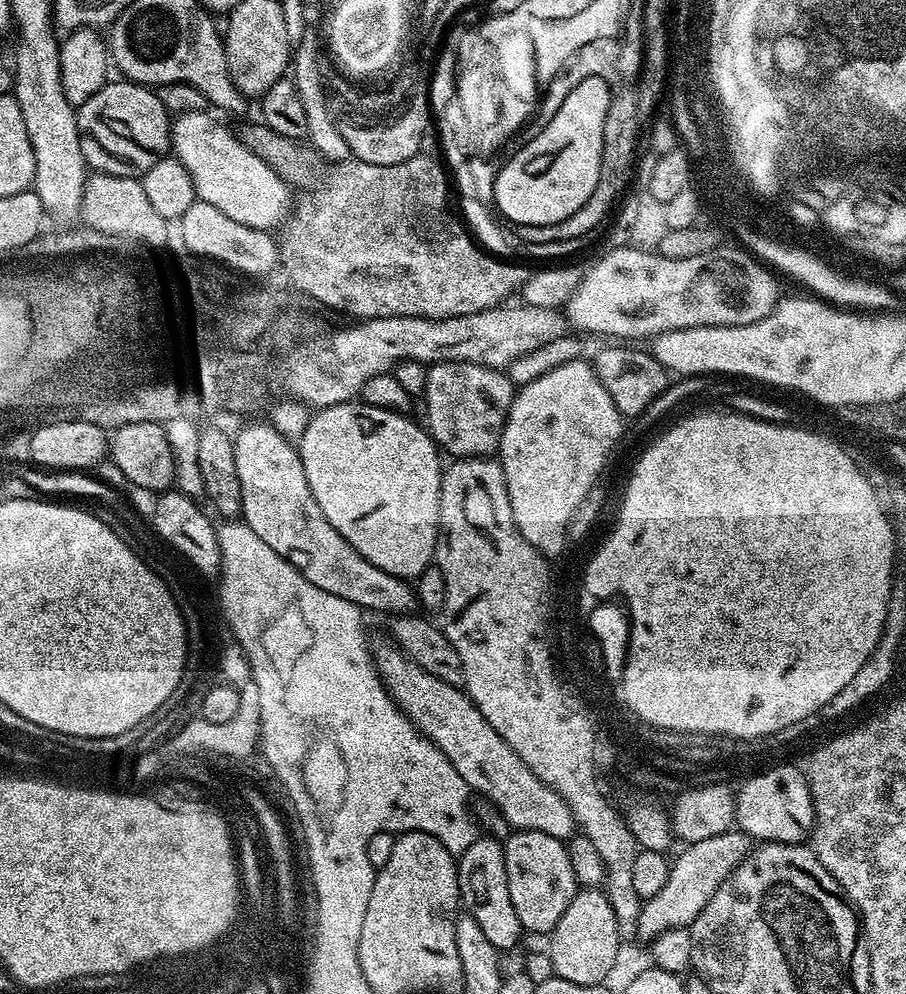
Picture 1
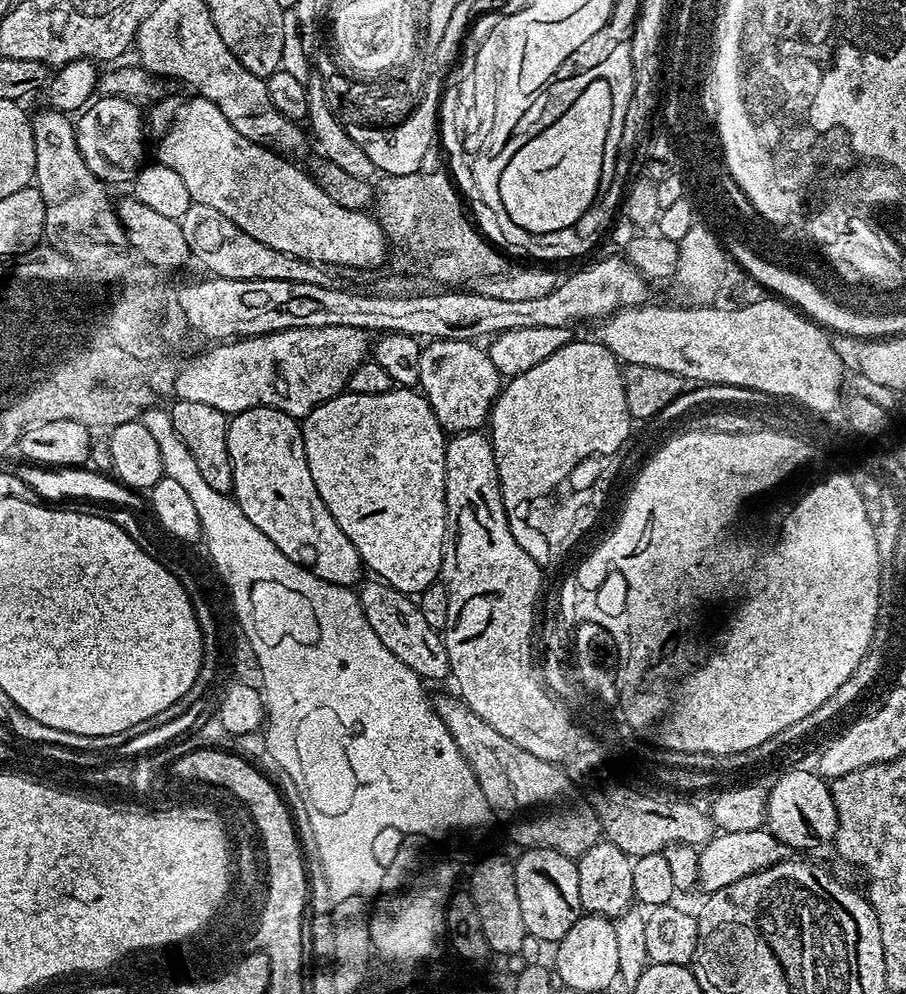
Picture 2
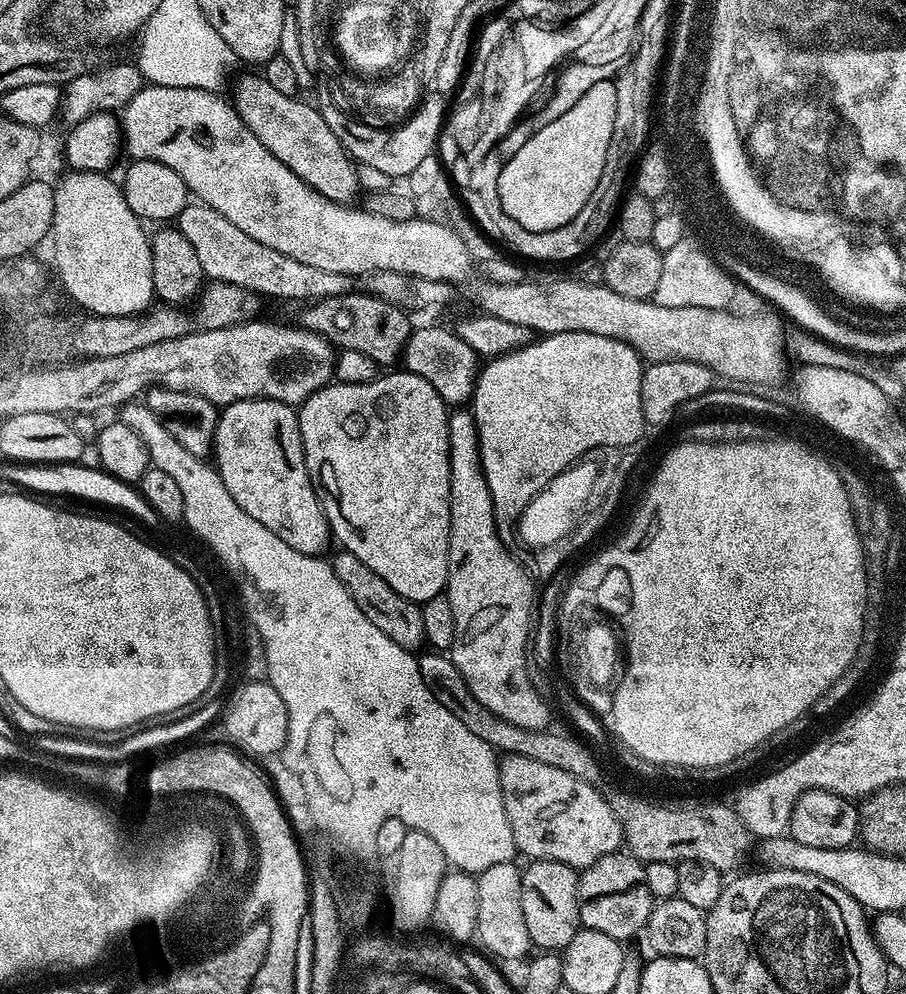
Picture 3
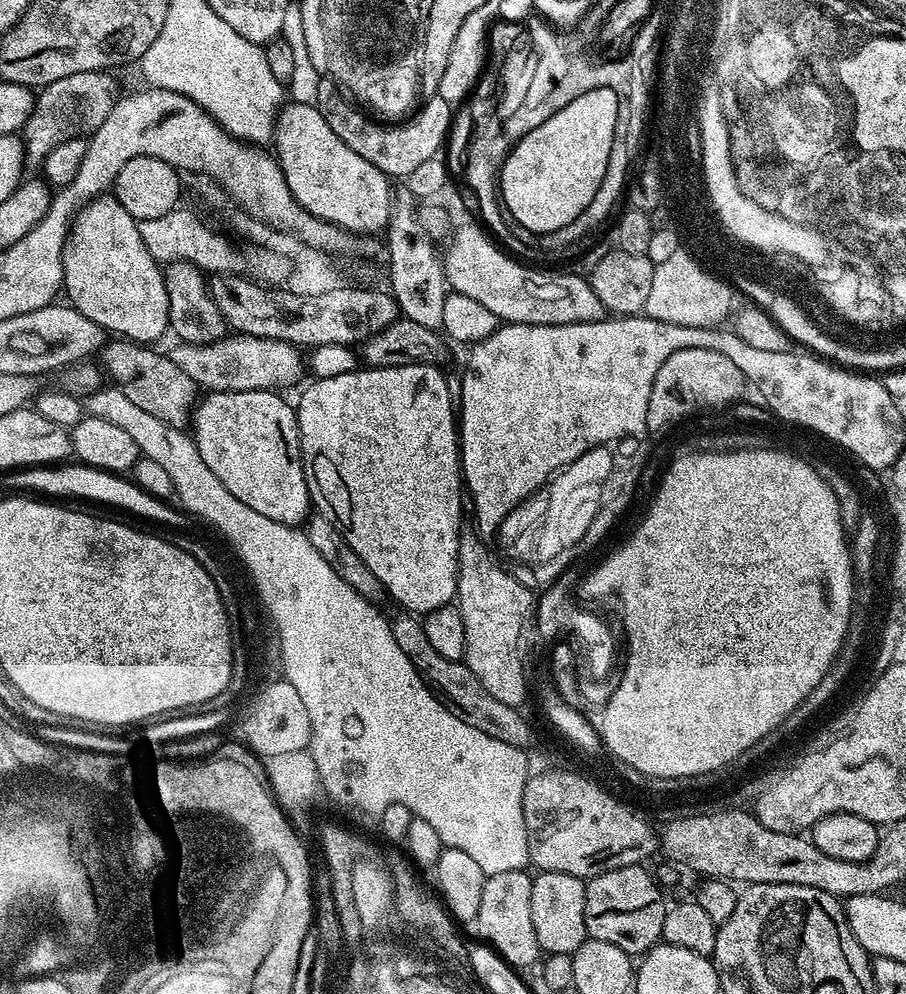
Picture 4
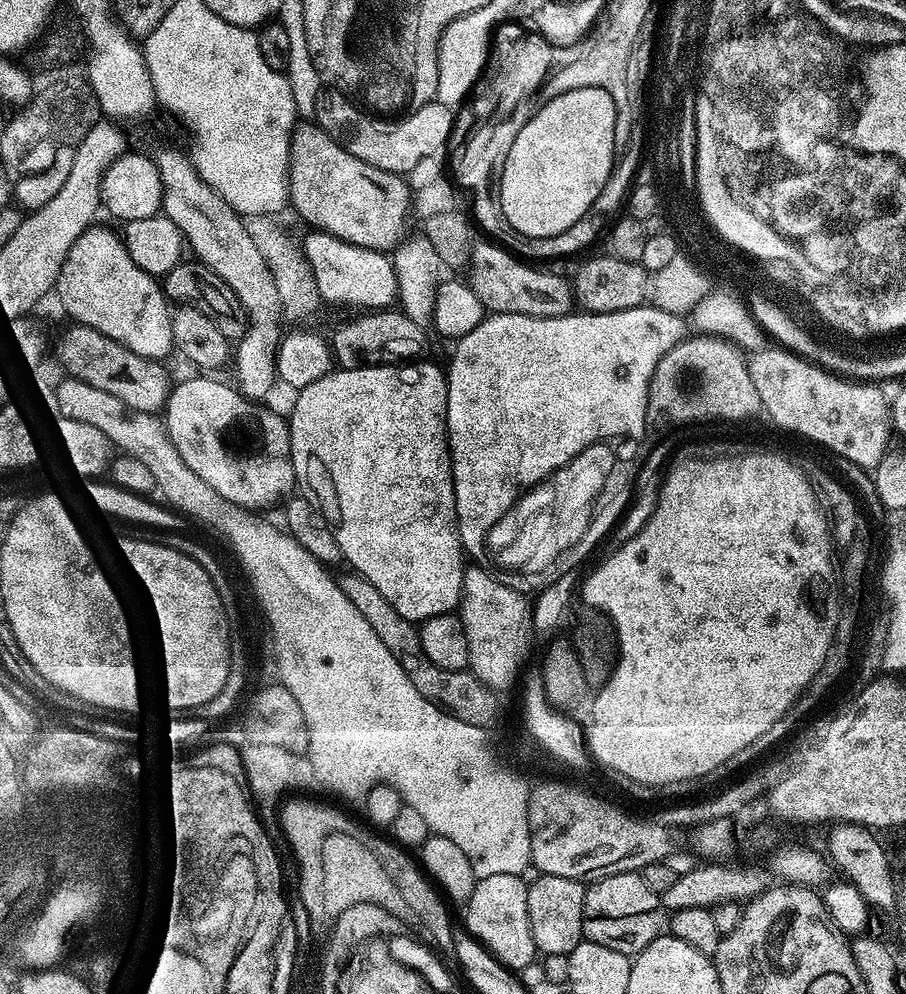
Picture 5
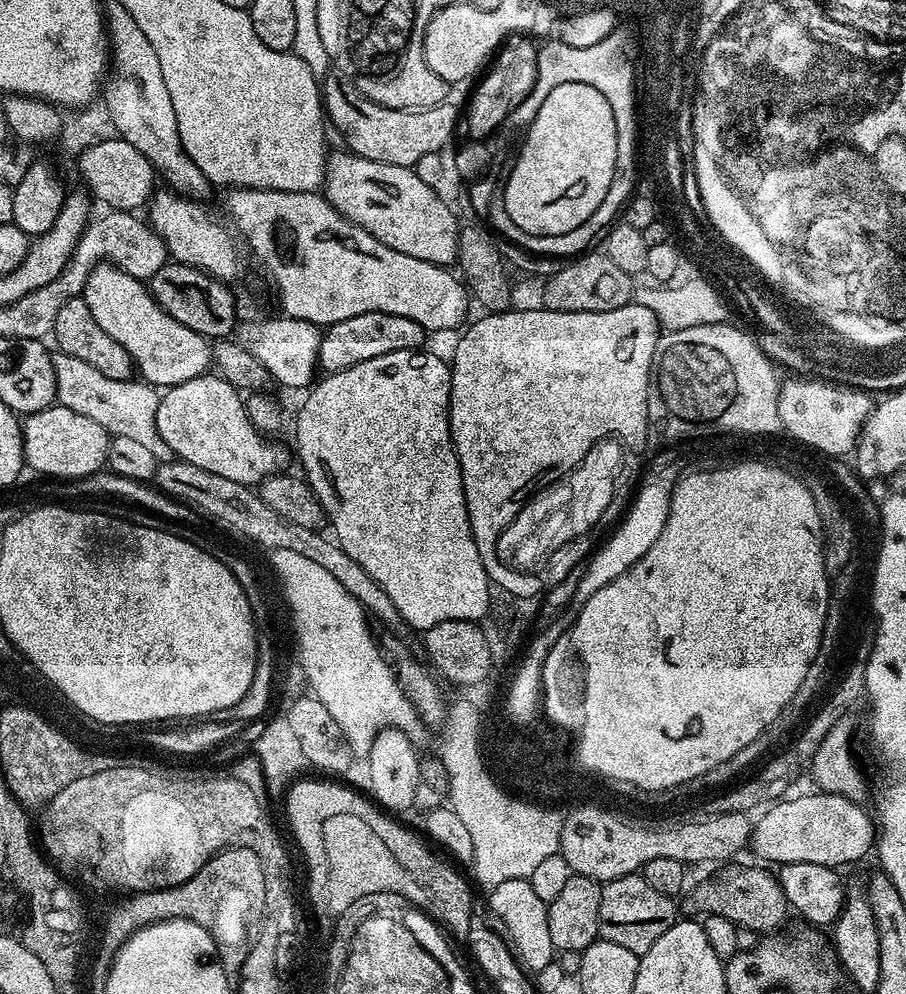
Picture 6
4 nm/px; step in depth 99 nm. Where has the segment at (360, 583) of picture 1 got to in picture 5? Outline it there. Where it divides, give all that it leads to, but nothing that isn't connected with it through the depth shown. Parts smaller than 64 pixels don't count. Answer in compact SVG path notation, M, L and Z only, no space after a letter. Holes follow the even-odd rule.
M196 374L193 380L184 380L180 385L173 387L168 393L168 403L162 412L162 420L168 430L168 436L174 442L174 446L178 450L178 454L182 458L182 462L186 462L186 466L190 466L190 470L194 470L194 474L198 474L198 478L202 478L202 482L206 482L206 486L210 486L217 492L223 500L230 501L231 504L239 504L241 508L249 510L260 510L256 508L268 508L271 504L276 504L285 499L293 491L291 490L295 484L298 484L296 468L292 464L292 447L290 446L290 434L288 433L287 419L276 412L271 412L268 406L261 406L259 403L247 400L240 393L239 387L223 384L220 380L211 380L213 378L208 374Z

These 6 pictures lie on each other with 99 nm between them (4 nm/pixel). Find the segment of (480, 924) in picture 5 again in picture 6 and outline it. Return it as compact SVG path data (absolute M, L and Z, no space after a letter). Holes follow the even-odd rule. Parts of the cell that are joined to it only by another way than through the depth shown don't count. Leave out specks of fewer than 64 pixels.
M531 879L498 882L498 886L491 888L487 895L489 910L500 919L501 926L508 931L506 936L514 949L516 960L529 973L539 974L544 967L553 963L554 949L550 942L548 904L536 893L532 883Z

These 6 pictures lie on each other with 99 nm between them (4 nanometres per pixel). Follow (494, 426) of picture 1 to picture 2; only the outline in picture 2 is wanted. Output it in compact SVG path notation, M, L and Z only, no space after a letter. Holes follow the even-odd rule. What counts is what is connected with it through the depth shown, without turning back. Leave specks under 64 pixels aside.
M428 340L421 347L418 388L430 402L445 433L483 429L489 423L501 387L500 371L494 362L490 362L487 351L479 343L471 340Z

